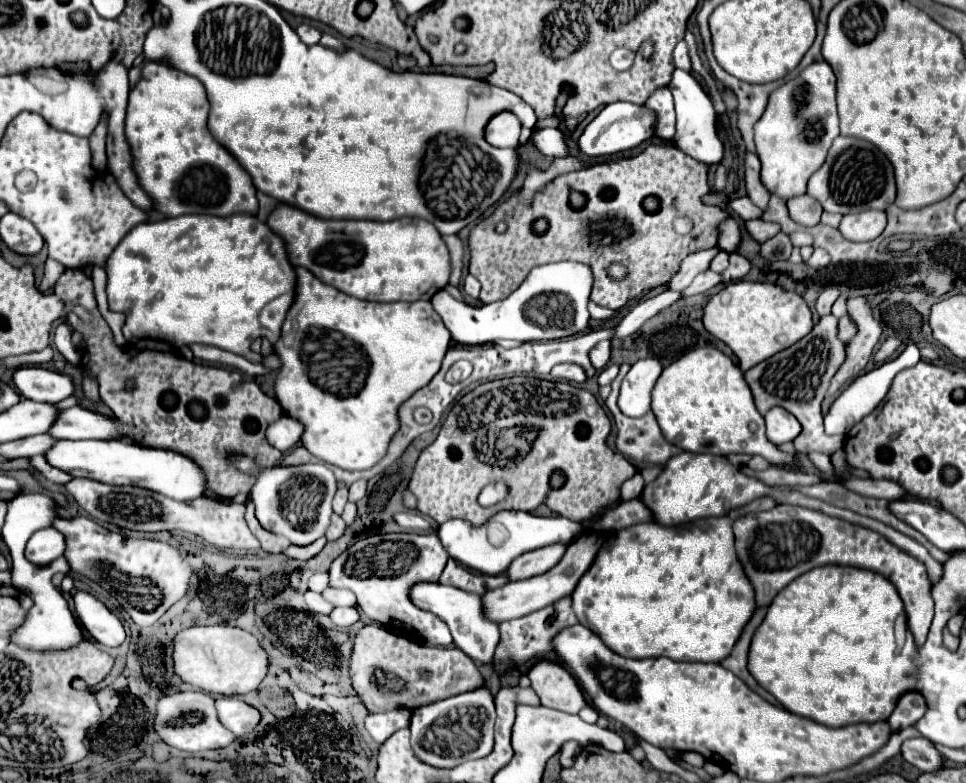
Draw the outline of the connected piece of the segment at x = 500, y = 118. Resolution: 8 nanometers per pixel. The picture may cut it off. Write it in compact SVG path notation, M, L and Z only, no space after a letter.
M500 112L488 122L484 138L494 148L516 148L520 128L522 126L520 126L518 118L512 112Z

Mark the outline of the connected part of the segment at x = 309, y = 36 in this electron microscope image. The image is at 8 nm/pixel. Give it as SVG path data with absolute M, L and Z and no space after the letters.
M300 24L300 26L296 28L296 32L298 32L300 40L302 40L304 44L308 44L308 46L318 44L318 42L320 42L320 38L322 38L320 30L318 30L318 28L314 28L314 26L310 26L310 24Z

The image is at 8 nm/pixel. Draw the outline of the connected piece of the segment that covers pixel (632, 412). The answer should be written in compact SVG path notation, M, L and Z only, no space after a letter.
M656 358L638 360L626 378L622 380L618 408L626 412L626 416L638 418L650 410L650 392L662 372L662 364Z

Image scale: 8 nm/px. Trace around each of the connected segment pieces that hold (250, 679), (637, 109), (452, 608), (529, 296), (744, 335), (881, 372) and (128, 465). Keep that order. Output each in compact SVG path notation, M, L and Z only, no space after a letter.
M192 626L178 632L172 640L172 660L174 674L182 682L222 696L256 690L268 666L268 654L258 640L250 632L234 626Z
M614 102L608 104L582 132L578 146L580 150L590 156L610 156L610 154L618 154L630 148L636 148L638 144L642 144L644 140L654 136L654 112L648 110L646 106L638 106L638 104L630 104L630 102Z
M418 582L418 584L414 584L410 588L410 600L420 610L428 610L428 612L440 616L450 626L450 632L454 636L454 644L466 656L470 656L474 662L492 664L494 650L496 650L498 640L500 640L500 634L498 634L498 626L496 624L484 620L480 596L464 592L464 590L458 590L454 586L442 586L438 582Z
M558 262L536 266L528 278L508 298L494 304L473 307L452 297L445 290L431 299L434 310L444 320L450 336L458 344L486 344L496 340L554 340L574 336L588 328L590 314L586 310L592 288L592 272L578 262Z
M732 282L710 298L702 316L704 328L722 340L740 360L740 370L756 366L758 362L796 344L812 330L812 312L796 292L786 292L776 284L762 282Z
M908 344L906 350L904 350L898 358L894 358L894 360L890 360L890 362L884 362L882 366L878 366L878 368L874 368L874 370L862 374L862 376L858 376L858 378L834 400L834 404L830 406L828 414L824 416L824 430L826 430L826 434L846 434L854 424L858 424L864 416L868 416L868 414L882 402L882 398L886 396L886 392L888 392L888 388L890 388L894 376L896 376L898 372L902 372L904 368L916 366L918 362L920 362L920 352L918 352L918 348L916 348L914 344Z
M58 440L44 458L74 478L90 478L116 486L132 484L174 500L194 500L204 494L204 472L190 458L170 450L142 448L124 440Z

